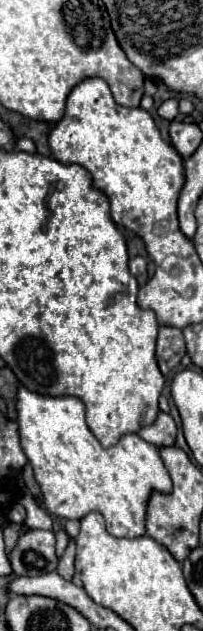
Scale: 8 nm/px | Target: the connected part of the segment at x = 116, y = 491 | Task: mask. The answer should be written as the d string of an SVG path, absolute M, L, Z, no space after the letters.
M24 386L18 388L18 430L20 430L20 444L34 468L36 482L44 494L44 508L50 514L56 514L66 520L82 520L90 512L100 512L106 520L106 528L116 538L138 538L146 534L146 508L150 496L154 492L170 494L172 480L164 468L160 452L154 444L146 444L138 434L126 434L120 438L118 444L104 448L98 438L90 432L84 420L84 404L80 398L62 396L38 396Z

